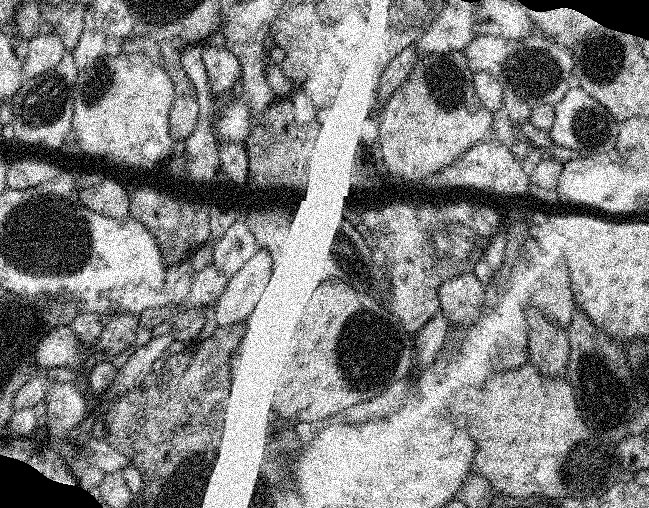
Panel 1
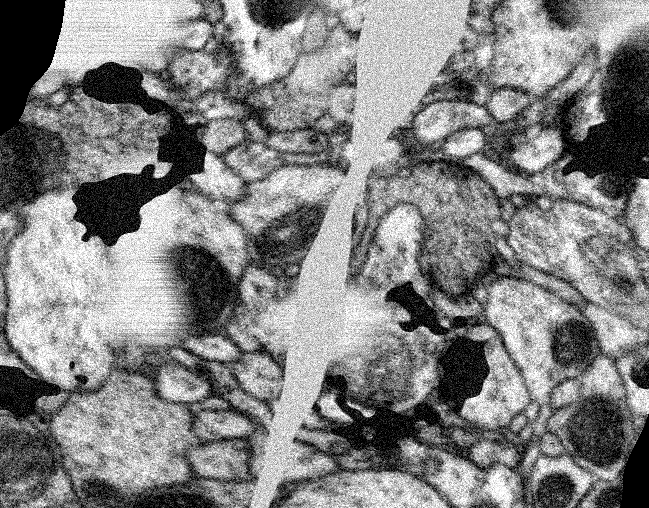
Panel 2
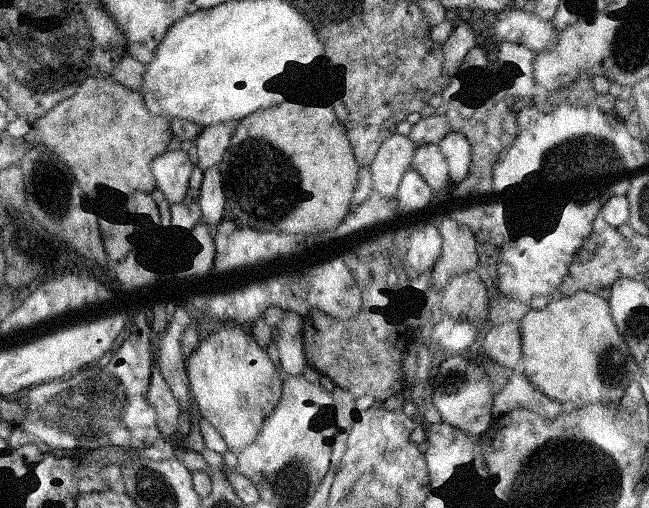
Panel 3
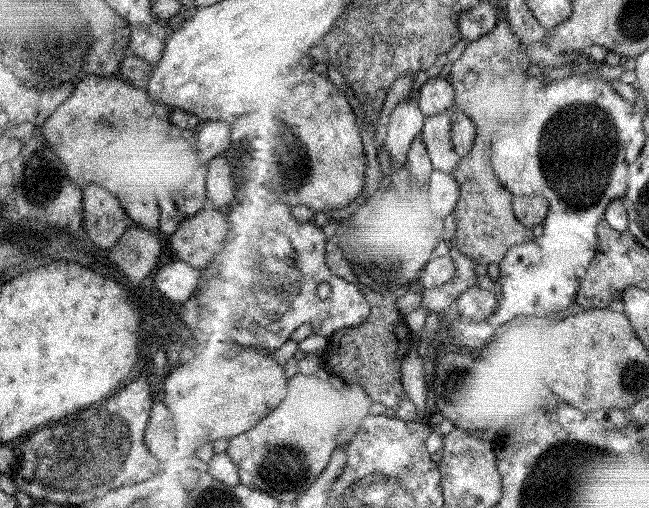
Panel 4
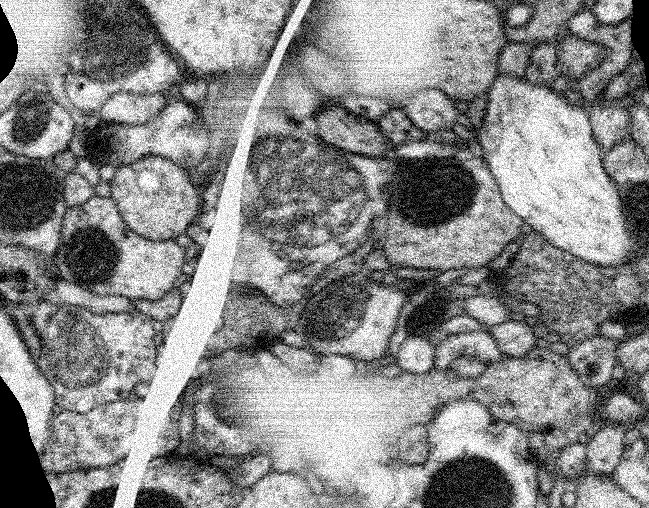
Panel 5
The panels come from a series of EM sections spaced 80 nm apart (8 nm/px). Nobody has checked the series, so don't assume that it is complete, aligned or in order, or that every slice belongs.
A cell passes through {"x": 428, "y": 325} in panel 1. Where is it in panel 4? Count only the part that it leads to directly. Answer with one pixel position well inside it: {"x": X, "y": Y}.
{"x": 220, "y": 193}

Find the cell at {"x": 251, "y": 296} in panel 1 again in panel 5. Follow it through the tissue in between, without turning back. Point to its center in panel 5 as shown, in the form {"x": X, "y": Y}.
{"x": 489, "y": 311}

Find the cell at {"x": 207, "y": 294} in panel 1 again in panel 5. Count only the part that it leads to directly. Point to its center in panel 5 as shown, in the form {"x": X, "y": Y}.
{"x": 477, "y": 345}

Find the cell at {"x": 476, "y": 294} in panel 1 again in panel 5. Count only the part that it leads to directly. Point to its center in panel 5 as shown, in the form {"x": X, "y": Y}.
{"x": 345, "y": 132}

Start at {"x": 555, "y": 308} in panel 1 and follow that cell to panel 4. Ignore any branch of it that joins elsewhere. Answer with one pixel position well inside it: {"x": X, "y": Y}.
{"x": 137, "y": 255}

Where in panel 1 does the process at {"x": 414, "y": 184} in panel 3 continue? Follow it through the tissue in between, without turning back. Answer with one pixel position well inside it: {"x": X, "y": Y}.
{"x": 232, "y": 251}

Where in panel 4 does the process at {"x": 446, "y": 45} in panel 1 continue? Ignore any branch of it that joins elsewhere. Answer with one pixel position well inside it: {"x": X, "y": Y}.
{"x": 312, "y": 505}

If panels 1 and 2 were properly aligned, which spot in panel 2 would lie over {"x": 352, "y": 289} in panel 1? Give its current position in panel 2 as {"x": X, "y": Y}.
{"x": 241, "y": 256}

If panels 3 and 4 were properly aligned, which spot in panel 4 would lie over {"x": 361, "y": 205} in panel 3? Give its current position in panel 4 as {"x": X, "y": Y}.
{"x": 368, "y": 189}

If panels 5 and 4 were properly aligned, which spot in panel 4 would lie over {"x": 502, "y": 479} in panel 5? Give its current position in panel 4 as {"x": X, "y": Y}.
{"x": 571, "y": 118}

